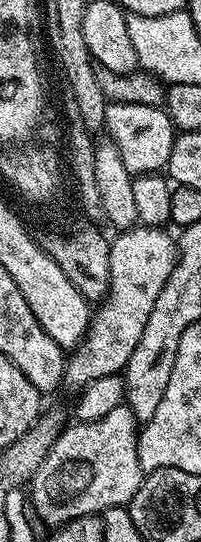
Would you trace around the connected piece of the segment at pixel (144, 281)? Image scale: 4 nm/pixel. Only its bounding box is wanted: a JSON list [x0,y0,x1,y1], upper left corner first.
[64,224,177,387]

